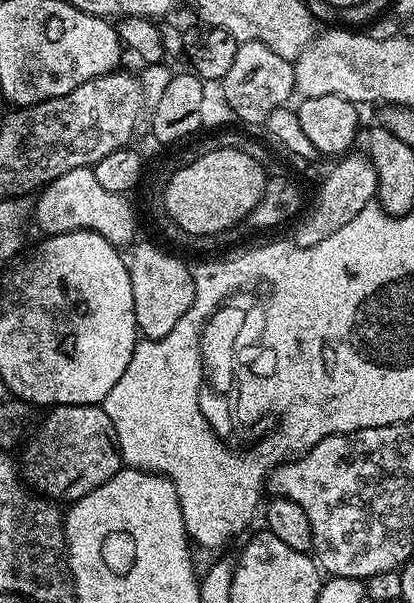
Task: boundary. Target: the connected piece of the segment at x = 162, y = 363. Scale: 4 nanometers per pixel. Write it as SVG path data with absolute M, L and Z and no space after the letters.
M260 243L255 247L246 248L245 253L240 253L237 257L226 258L220 269L216 269L212 261L204 261L201 265L193 264L191 270L194 279L194 303L188 308L186 315L182 315L182 319L174 323L174 331L170 331L170 335L153 341L137 340L134 355L130 355L130 363L126 363L126 371L122 371L122 379L118 379L118 383L114 383L112 388L114 398L116 397L112 422L118 435L123 464L134 469L146 469L149 473L158 473L172 482L180 500L186 531L191 544L197 550L220 549L223 545L230 544L251 523L252 516L256 513L256 504L260 501L262 482L269 470L288 459L288 447L292 441L290 435L278 428L275 432L269 432L263 440L256 441L260 446L260 453L252 453L248 461L240 461L240 457L232 457L235 448L215 437L199 407L202 392L200 337L203 335L204 325L216 309L229 297L241 292L249 282L272 281L274 265L270 261L256 259L256 250L259 253L272 253L267 243Z

